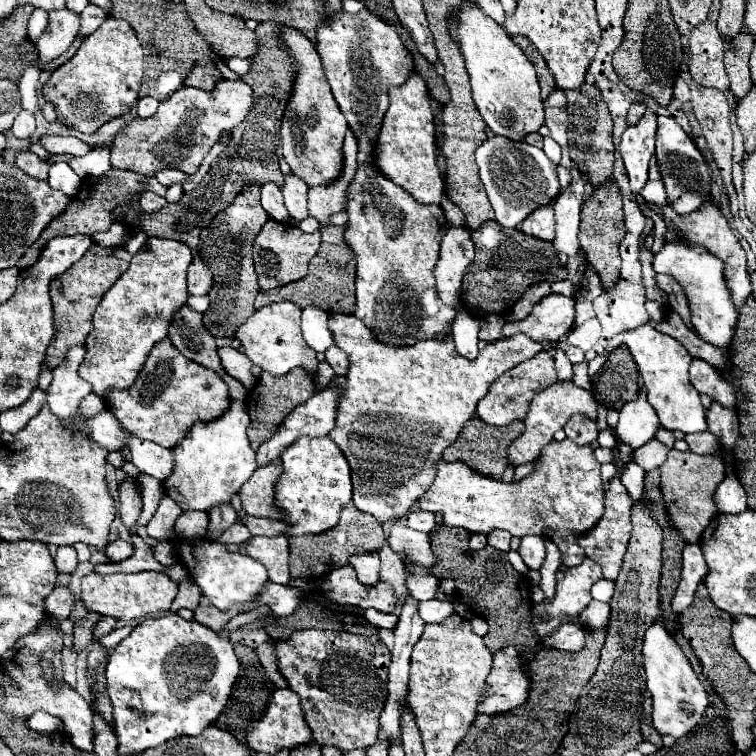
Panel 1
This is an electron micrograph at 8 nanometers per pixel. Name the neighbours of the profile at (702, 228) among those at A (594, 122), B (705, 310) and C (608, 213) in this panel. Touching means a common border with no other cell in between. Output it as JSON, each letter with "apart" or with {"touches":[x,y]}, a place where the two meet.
{"A":"apart","B":{"touches":[718,258]},"C":"apart"}

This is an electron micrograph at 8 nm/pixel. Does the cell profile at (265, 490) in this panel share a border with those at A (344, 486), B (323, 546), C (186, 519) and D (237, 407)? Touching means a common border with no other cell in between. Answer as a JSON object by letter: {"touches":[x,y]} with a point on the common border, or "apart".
{"A":{"touches":[274,491]},"B":"apart","C":"apart","D":{"touches":[247,480]}}

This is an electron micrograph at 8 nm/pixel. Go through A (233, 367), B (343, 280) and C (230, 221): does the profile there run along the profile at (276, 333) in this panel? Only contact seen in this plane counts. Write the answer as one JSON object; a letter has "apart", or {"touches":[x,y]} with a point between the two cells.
{"A":{"touches":[246,355]},"B":{"touches":[281,301]},"C":{"touches":[244,322]}}

